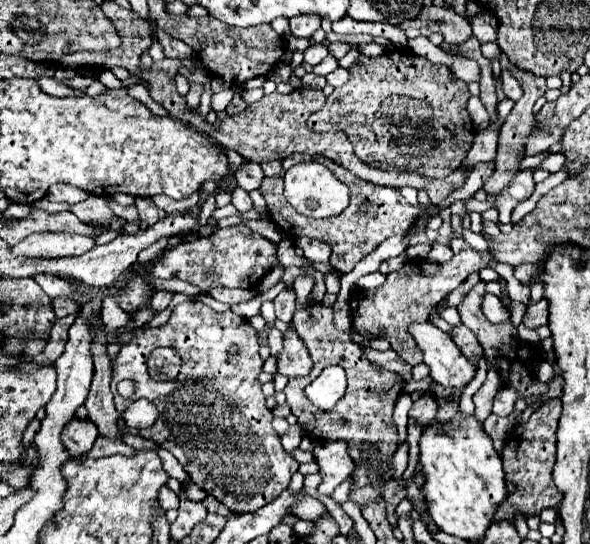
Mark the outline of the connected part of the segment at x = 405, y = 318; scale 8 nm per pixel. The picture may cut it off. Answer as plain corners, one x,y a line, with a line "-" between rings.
467,246
461,254
455,254
449,262
445,264
433,264
427,260
409,260
403,270
387,274
387,280
383,286
375,290
363,290
363,294
353,294
351,298
351,310
353,310
353,326
357,330
367,330
371,334
381,334
381,330
387,330
387,338
391,342
391,348
411,366
421,364
423,356
421,350
417,348
415,340
411,338
407,326
411,322
421,322
429,318
431,306
441,302
445,294
455,290
463,280
481,268
485,268
489,260
481,256
477,250

